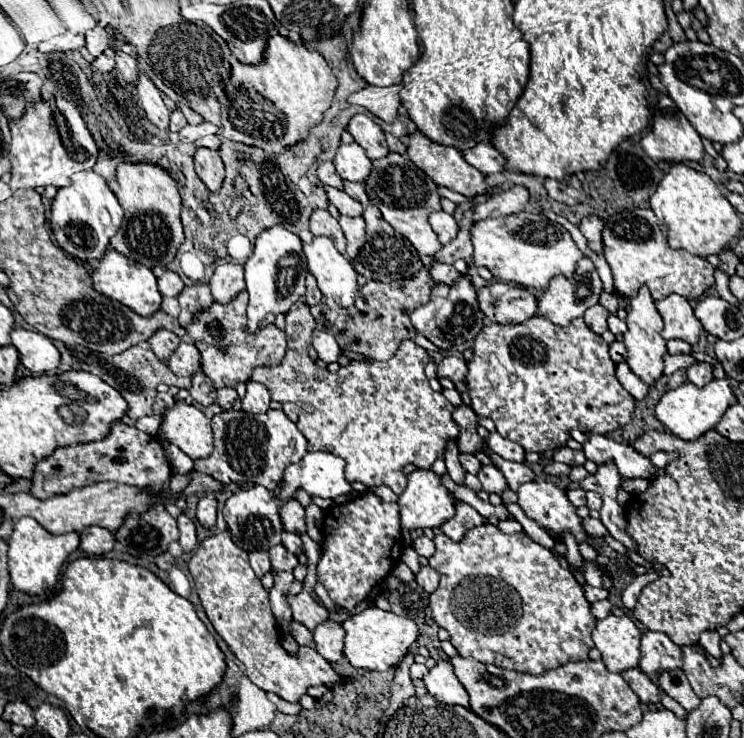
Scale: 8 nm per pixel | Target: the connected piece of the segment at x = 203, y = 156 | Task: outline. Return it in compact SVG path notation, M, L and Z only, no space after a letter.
M197 148L193 158L195 158L195 172L199 174L199 178L205 182L205 186L211 192L217 192L225 176L225 168L223 168L223 160L219 158L219 152L209 148Z

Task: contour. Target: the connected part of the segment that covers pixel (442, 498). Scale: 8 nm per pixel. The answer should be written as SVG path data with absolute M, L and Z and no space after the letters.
M415 470L407 478L407 488L397 500L405 530L439 528L455 514L455 498L433 470Z

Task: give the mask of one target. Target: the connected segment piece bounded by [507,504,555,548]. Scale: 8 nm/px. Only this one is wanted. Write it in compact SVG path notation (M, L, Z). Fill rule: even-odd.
M509 504L507 510L517 518L517 522L523 526L523 532L525 532L531 540L535 540L537 544L541 544L541 546L545 546L545 548L553 548L553 546L555 546L555 540L553 540L537 522L531 522L531 518L527 518L527 516L523 514L523 510L519 510L517 504Z

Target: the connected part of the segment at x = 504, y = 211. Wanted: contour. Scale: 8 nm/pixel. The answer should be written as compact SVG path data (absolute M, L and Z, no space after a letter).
M515 186L507 192L493 194L485 202L473 206L473 224L485 218L499 218L499 216L523 212L527 208L527 202L529 202L529 192L523 186Z

